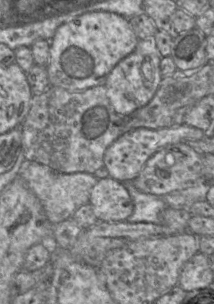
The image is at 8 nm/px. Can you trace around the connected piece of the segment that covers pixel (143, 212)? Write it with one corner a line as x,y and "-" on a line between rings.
121,181
132,198
134,209
126,219
129,223
154,223
160,224
162,212
168,207
162,197
144,193
135,188
132,181

